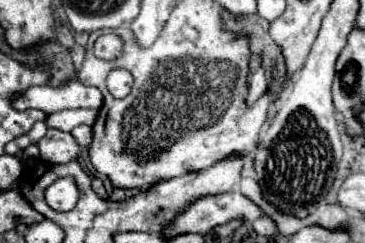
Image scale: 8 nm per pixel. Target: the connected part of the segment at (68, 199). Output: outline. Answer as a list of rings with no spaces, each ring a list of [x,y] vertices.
[[[62,177],[46,189],[48,205],[56,211],[70,211],[79,199],[79,190],[72,177]]]

